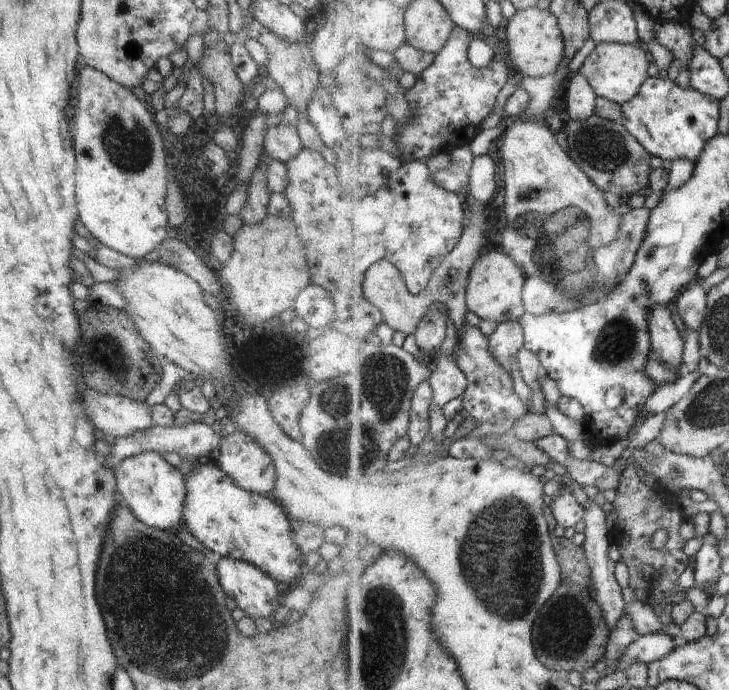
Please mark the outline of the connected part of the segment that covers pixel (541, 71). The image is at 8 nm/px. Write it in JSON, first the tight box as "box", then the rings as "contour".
{"box":[506,7,567,76],"contour":[[[534,7],[517,11],[507,24],[506,46],[509,56],[523,76],[550,76],[556,74],[567,58],[567,40],[556,13]]]}

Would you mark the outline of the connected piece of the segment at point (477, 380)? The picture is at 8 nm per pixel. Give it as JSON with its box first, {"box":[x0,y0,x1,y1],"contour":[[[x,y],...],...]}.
{"box":[455,324,532,433],"contour":[[[468,324],[463,330],[463,342],[458,342],[455,359],[466,372],[469,385],[462,397],[464,408],[478,421],[476,433],[480,433],[484,422],[490,422],[498,414],[509,414],[516,421],[532,414],[531,400],[524,402],[514,390],[514,378],[510,371],[493,355],[491,340],[478,326]]]}

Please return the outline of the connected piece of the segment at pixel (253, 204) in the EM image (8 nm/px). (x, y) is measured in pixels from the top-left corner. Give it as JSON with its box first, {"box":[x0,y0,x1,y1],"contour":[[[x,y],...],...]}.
{"box":[240,162,269,225],"contour":[[[259,162],[251,174],[247,186],[248,198],[244,208],[240,211],[240,218],[244,225],[255,225],[268,214],[269,185],[265,173],[265,166]]]}

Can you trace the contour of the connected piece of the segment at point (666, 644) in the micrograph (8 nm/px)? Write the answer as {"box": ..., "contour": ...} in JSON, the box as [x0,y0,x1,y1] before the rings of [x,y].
{"box":[618,632,680,671],"contour":[[[661,632],[638,636],[628,649],[627,655],[618,669],[626,671],[636,661],[650,664],[661,658],[666,658],[677,649],[677,646],[680,644],[670,633]]]}

